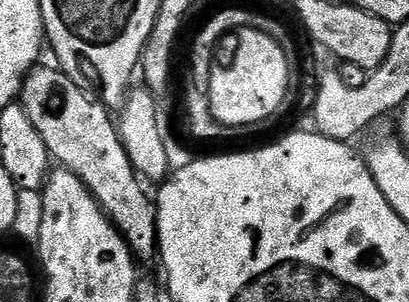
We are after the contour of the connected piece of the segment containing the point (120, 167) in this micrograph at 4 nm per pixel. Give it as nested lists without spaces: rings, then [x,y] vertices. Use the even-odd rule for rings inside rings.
[[[37,64],[26,73],[19,93],[19,104],[24,106],[26,115],[30,115],[30,123],[34,123],[38,135],[42,135],[42,143],[46,143],[49,158],[59,168],[68,169],[78,175],[78,179],[82,179],[102,212],[124,237],[133,258],[141,262],[155,258],[158,253],[156,202],[150,193],[148,197],[144,190],[145,182],[128,158],[113,114],[111,117],[108,114],[111,112],[99,100],[91,101],[87,97],[89,94],[63,71],[49,65]]]

